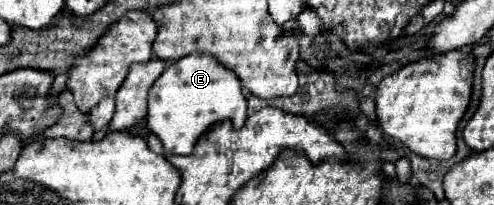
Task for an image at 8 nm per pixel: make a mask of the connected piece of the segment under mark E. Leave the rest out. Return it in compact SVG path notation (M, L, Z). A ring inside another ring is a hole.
M189 53L171 63L151 87L147 127L161 139L169 153L189 155L201 133L225 119L231 119L239 129L247 119L247 99L235 73L223 69L223 65L219 65L215 57L207 57L207 53Z

